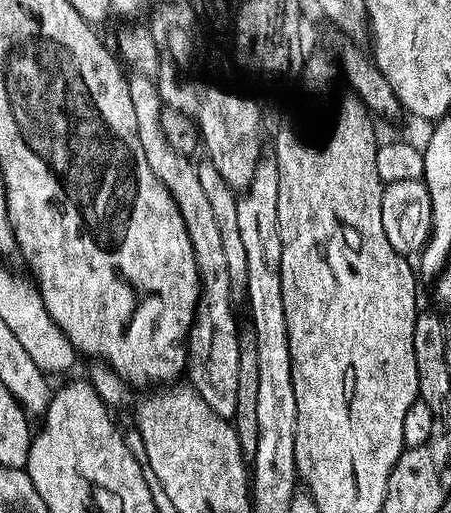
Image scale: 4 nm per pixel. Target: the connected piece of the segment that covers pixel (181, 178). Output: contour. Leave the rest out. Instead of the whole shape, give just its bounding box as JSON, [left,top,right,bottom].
[127,73,240,420]

